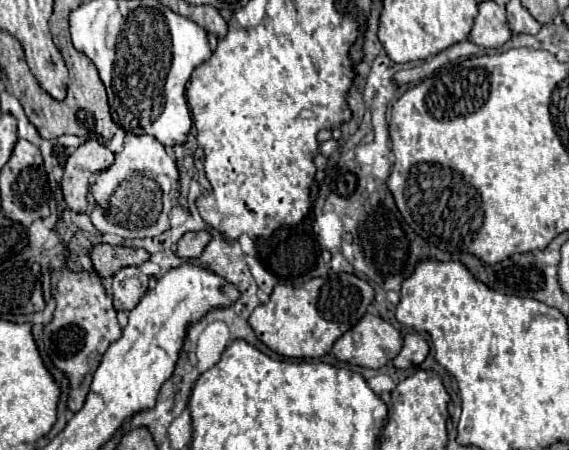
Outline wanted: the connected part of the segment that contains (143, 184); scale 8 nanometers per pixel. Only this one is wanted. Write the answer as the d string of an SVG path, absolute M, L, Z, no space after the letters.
M127 134L123 152L115 156L111 168L97 174L91 186L95 208L89 218L101 234L117 234L121 238L159 236L169 228L169 214L179 190L175 158L165 152L163 144L149 134Z

